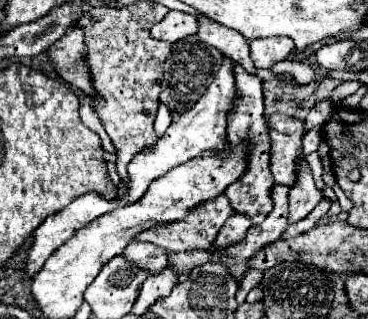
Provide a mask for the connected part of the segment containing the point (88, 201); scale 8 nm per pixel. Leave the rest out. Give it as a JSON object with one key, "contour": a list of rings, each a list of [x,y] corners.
{"contour":[[[86,193],[86,195],[78,197],[78,199],[74,199],[70,205],[66,205],[66,207],[60,209],[58,213],[50,215],[50,217],[34,231],[34,243],[32,243],[30,251],[28,251],[28,261],[26,261],[26,275],[36,275],[36,273],[42,269],[42,265],[46,263],[46,259],[48,259],[62,243],[66,243],[78,229],[82,229],[82,227],[86,227],[88,223],[92,223],[94,219],[98,219],[98,217],[102,217],[102,215],[114,211],[118,205],[120,205],[120,199],[106,201],[106,199],[98,197],[96,193]]]}

